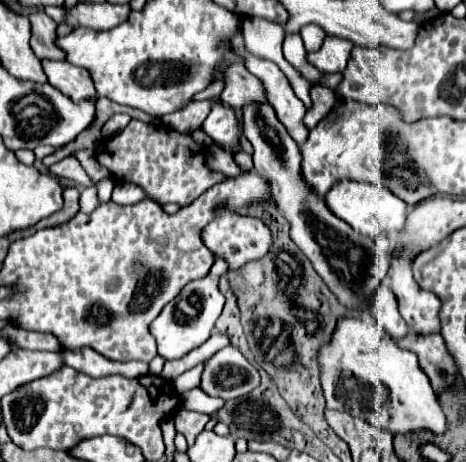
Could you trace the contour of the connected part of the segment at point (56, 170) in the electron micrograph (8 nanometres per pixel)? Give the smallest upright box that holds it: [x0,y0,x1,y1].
[49,156,93,188]

